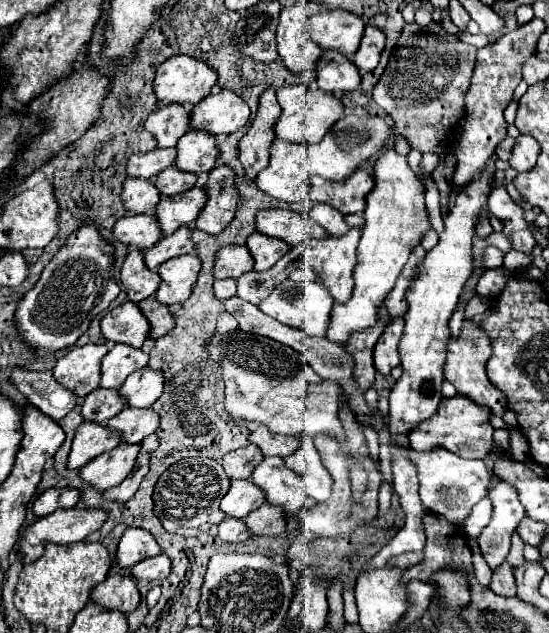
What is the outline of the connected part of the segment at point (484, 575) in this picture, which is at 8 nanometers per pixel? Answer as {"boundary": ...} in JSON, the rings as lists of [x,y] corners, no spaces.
{"boundary":[[[467,542],[467,546],[471,546],[471,554],[473,554],[473,570],[475,570],[475,578],[483,588],[489,588],[491,582],[491,574],[493,570],[487,566],[487,562],[483,560],[477,542]]]}

